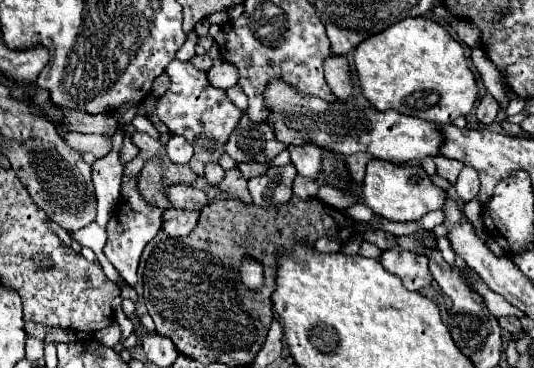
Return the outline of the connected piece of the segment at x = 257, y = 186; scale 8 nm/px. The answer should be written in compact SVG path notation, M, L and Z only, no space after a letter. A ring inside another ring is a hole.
M293 164L269 166L263 176L249 180L249 192L257 206L279 206L291 200L297 170Z

